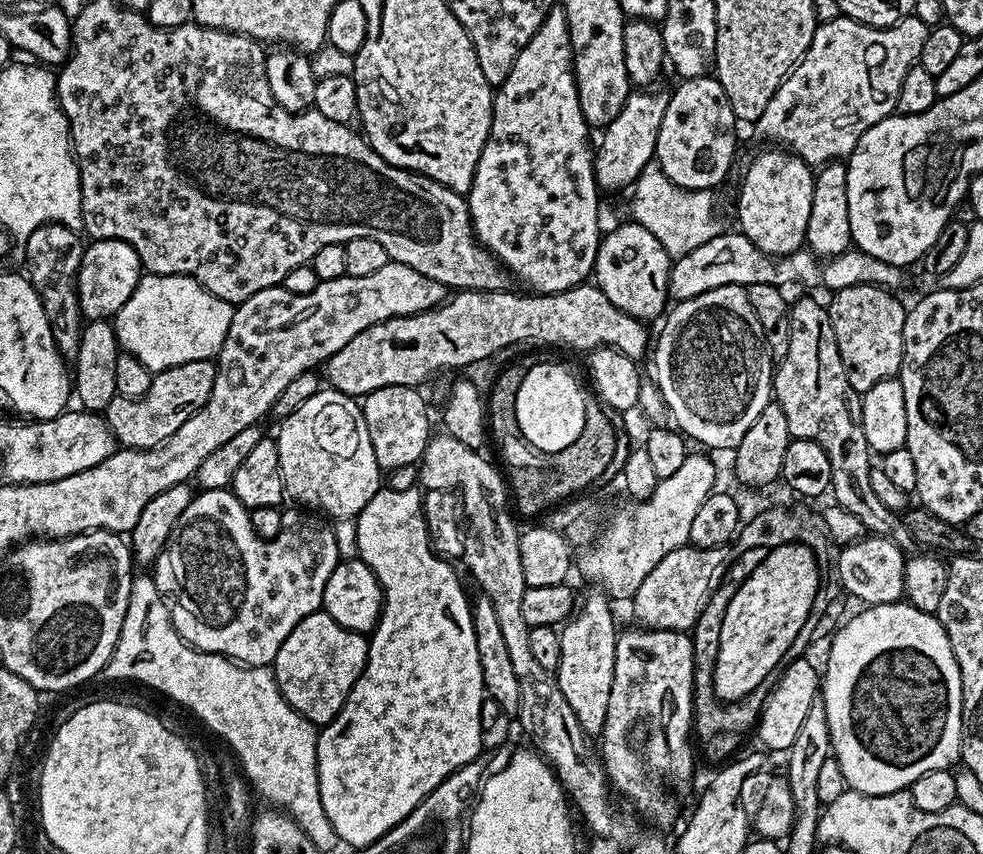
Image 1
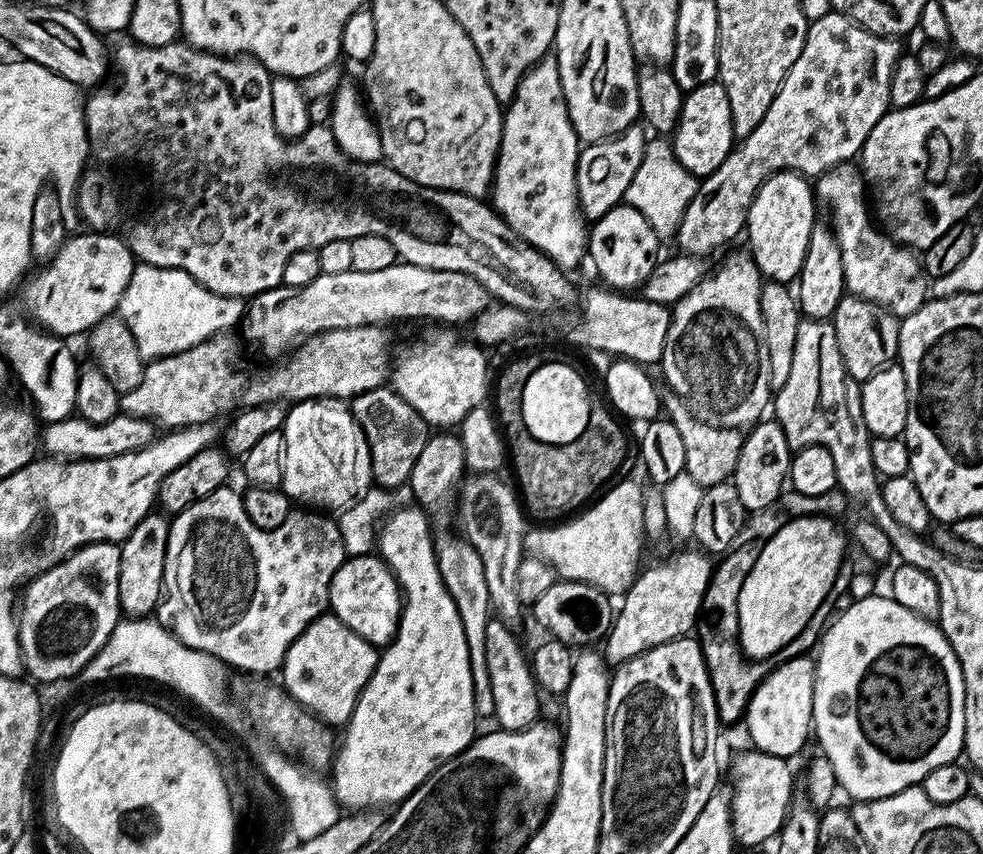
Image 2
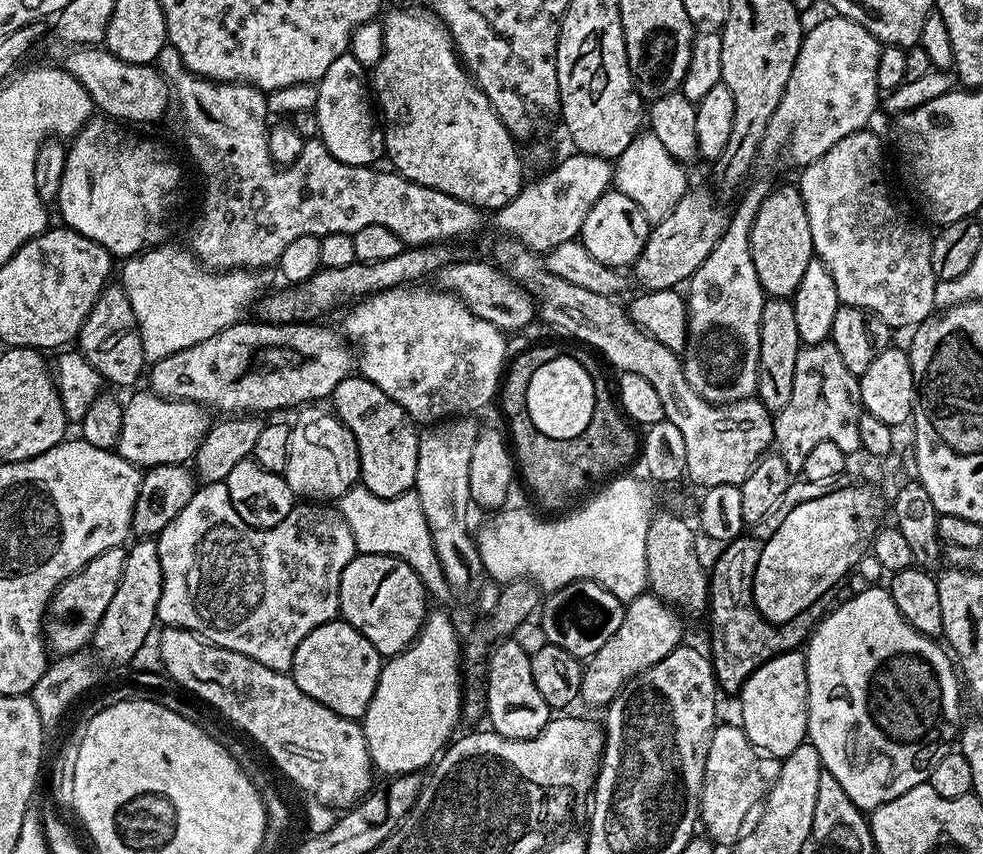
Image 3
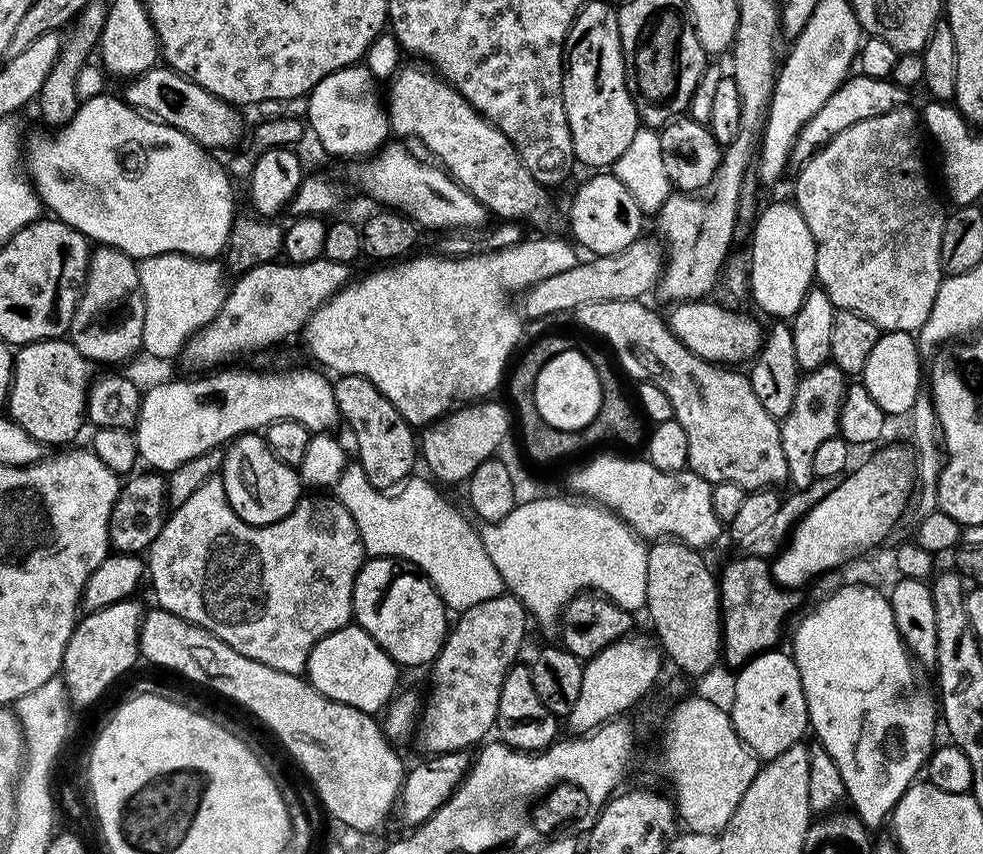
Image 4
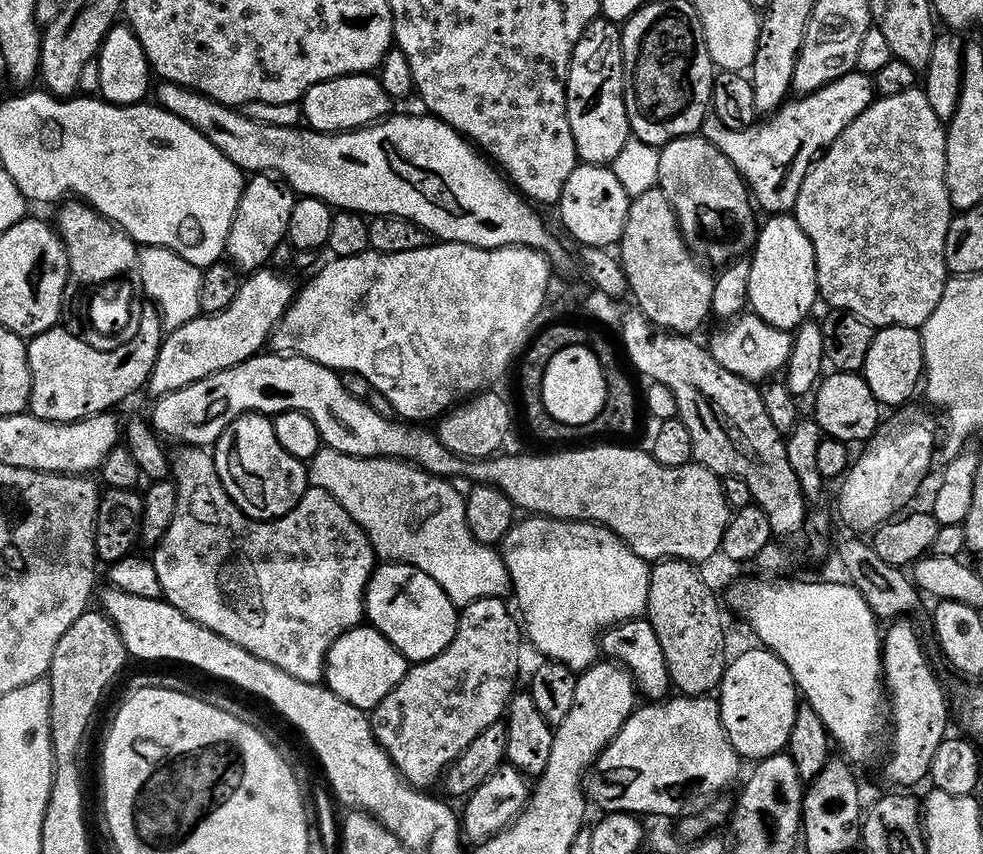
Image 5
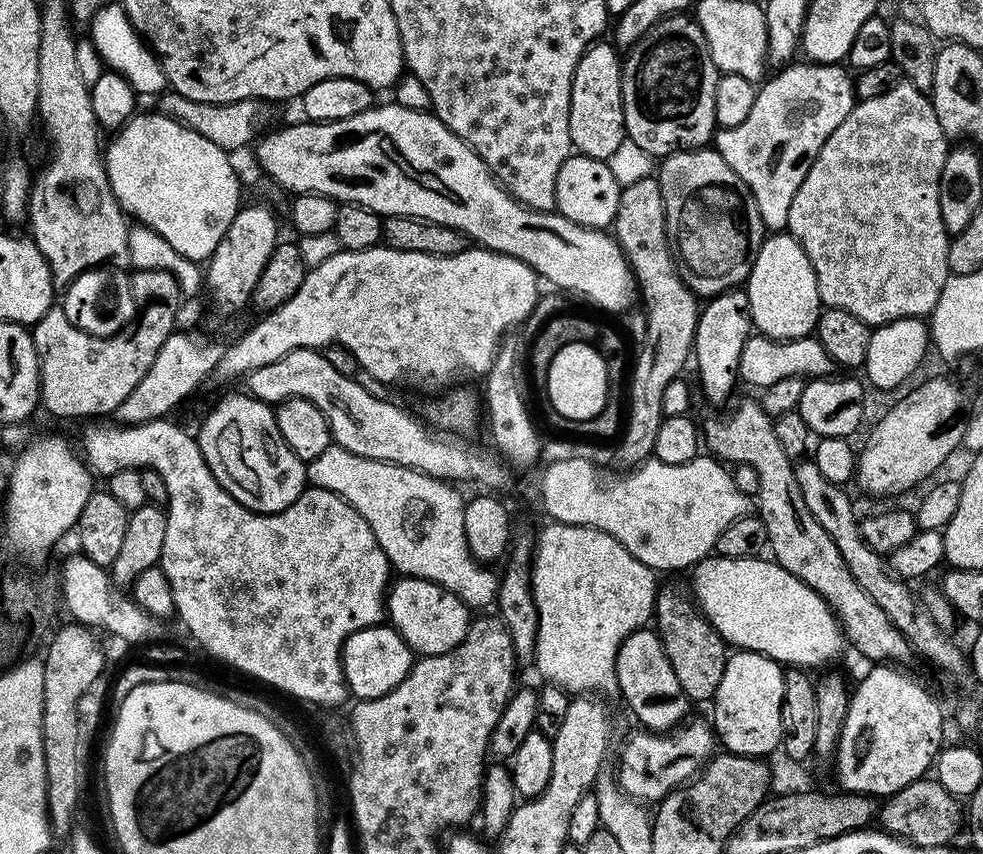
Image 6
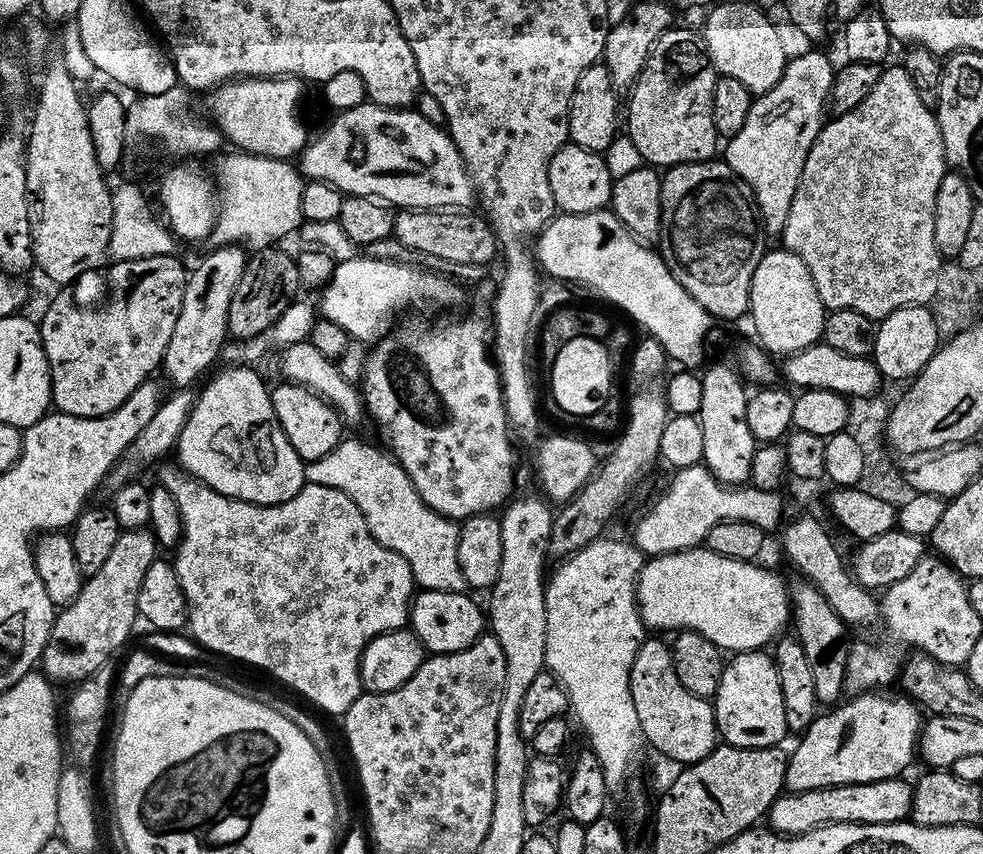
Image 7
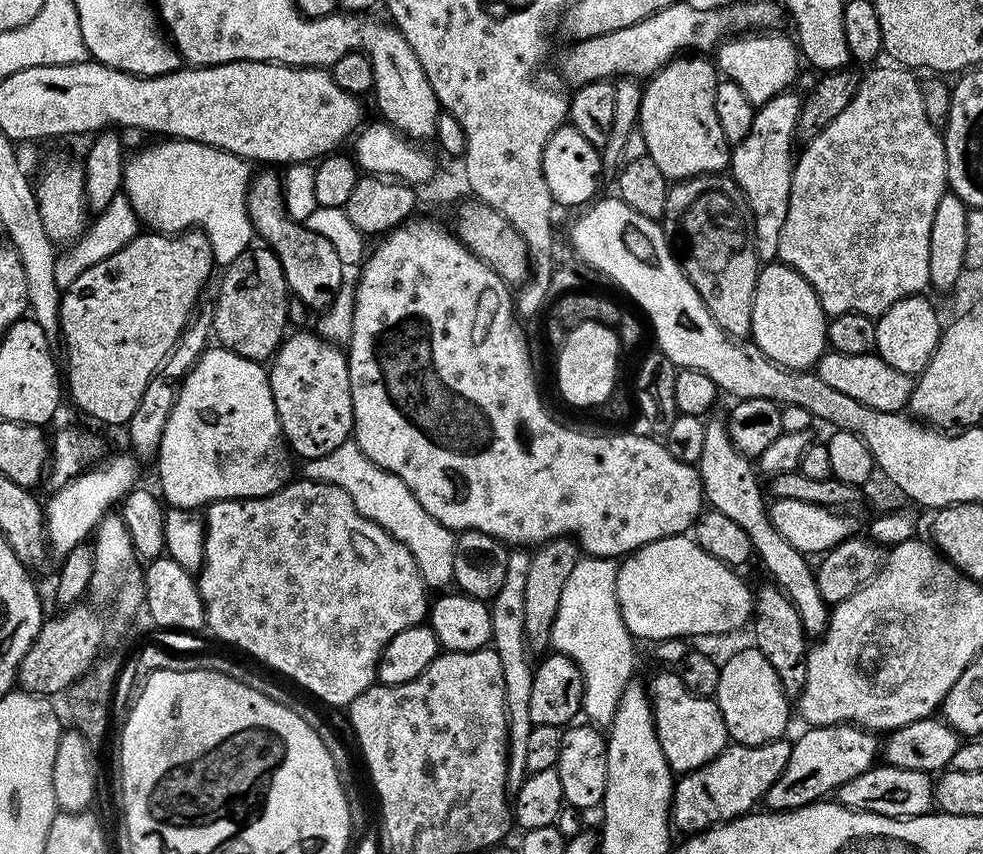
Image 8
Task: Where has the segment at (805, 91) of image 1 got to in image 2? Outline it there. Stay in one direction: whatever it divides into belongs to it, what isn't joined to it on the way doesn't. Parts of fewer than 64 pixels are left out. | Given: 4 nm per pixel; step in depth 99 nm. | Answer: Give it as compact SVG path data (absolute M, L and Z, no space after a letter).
M833 10L811 21L802 54L798 54L798 62L790 66L778 94L774 94L774 102L770 102L766 118L762 118L762 122L754 126L754 131L733 147L726 162L722 162L714 174L699 181L694 198L690 206L686 206L686 214L682 214L676 227L674 244L680 247L677 249L686 256L708 258L711 252L730 243L739 232L741 235L758 190L775 172L799 172L805 178L819 178L831 168L855 161L870 130L874 130L884 113L889 111L890 78L896 58L902 52L902 48L896 44L899 43L895 39L876 36L859 24L853 24L852 19L843 12Z

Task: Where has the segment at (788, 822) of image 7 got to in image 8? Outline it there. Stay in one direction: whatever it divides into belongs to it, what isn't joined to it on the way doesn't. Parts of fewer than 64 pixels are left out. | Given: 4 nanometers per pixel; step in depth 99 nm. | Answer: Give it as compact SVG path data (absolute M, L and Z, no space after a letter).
M881 763L866 769L858 778L850 778L836 789L835 799L855 812L873 812L879 816L927 816L934 808L934 780L927 772L902 770L893 764Z

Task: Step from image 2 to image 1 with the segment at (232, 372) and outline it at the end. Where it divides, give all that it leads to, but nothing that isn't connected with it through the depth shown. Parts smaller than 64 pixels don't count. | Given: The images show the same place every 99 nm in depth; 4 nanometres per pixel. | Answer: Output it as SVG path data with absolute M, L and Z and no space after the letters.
M195 360L182 366L170 366L155 373L150 390L140 399L116 395L102 415L108 422L109 430L116 435L117 445L126 448L159 448L206 402L212 393L217 365L212 360Z

